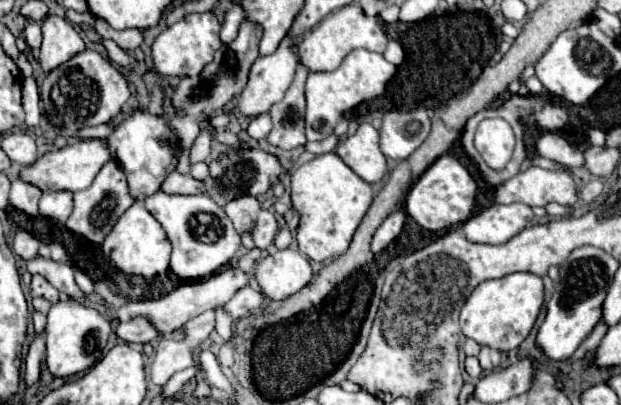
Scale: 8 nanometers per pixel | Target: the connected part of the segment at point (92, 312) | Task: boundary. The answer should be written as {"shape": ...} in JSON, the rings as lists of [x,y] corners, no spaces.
{"shape":[[[75,299],[59,301],[51,307],[47,315],[47,369],[53,377],[71,377],[75,373],[87,371],[95,365],[95,355],[103,353],[107,337],[111,333],[109,319],[105,319],[97,309],[87,307]]]}

